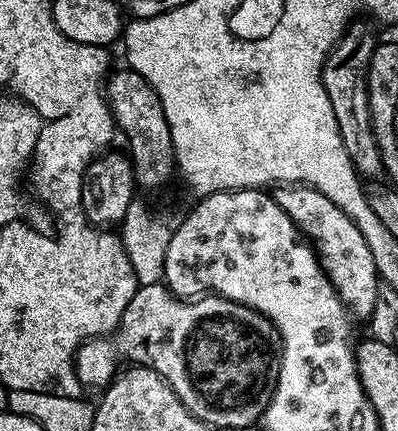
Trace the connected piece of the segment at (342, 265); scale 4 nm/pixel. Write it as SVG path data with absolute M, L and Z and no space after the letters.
M285 184L276 191L275 197L279 208L291 216L297 229L315 247L321 267L345 303L346 310L354 319L367 320L375 308L379 279L375 260L371 260L371 248L367 248L367 240L363 240L363 232L355 228L355 220L351 220L339 204L331 204L323 192L314 190L312 186Z

